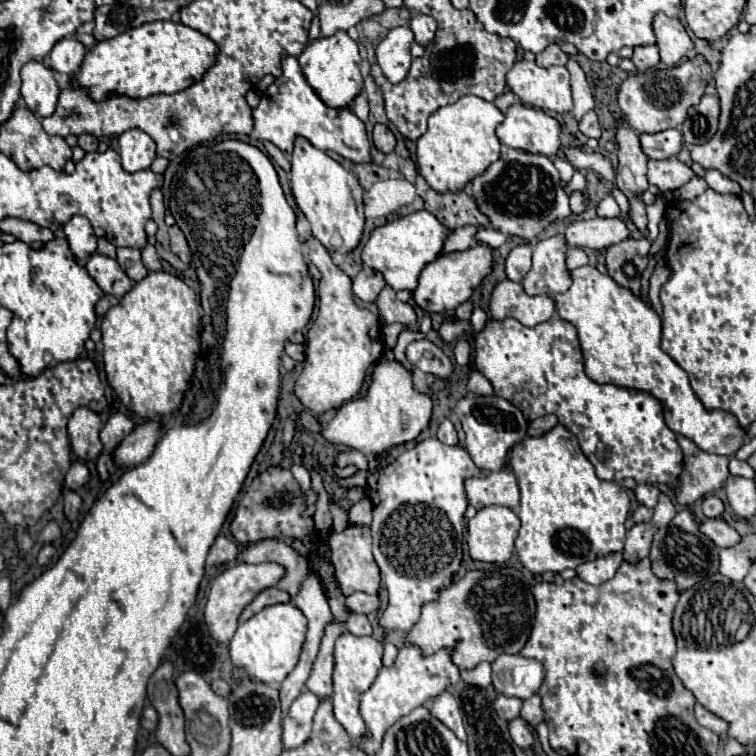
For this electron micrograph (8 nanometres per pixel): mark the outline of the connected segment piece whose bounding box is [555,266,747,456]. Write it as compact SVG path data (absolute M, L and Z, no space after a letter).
M581 266L577 270L571 270L571 278L573 278L571 288L555 296L557 314L559 318L571 322L577 328L581 350L585 354L585 372L589 374L589 378L593 378L599 384L615 384L623 388L637 388L637 390L651 392L655 398L661 400L665 422L673 432L691 438L705 452L733 456L745 444L747 432L739 426L737 418L731 412L707 410L701 404L701 400L693 394L685 370L679 368L661 350L661 318L655 312L655 308L649 306L643 296L635 296L629 288L615 284L615 280L609 274L601 274L595 266Z

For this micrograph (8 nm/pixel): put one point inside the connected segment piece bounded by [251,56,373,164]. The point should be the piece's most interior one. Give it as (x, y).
(290, 108)

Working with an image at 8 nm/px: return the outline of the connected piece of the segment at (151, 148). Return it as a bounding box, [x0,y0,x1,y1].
[119,130,155,172]

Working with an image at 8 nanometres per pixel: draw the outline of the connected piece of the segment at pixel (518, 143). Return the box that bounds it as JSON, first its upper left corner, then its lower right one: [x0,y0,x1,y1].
[497,102,561,158]

